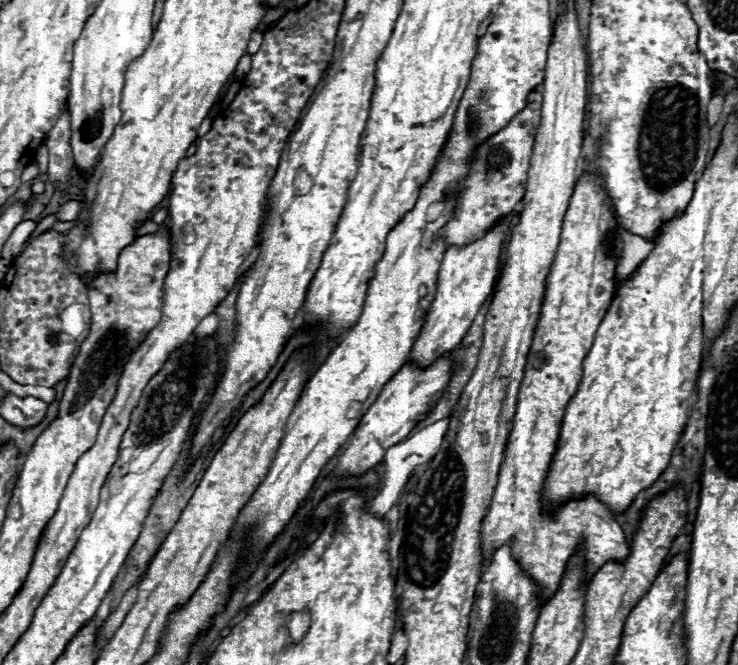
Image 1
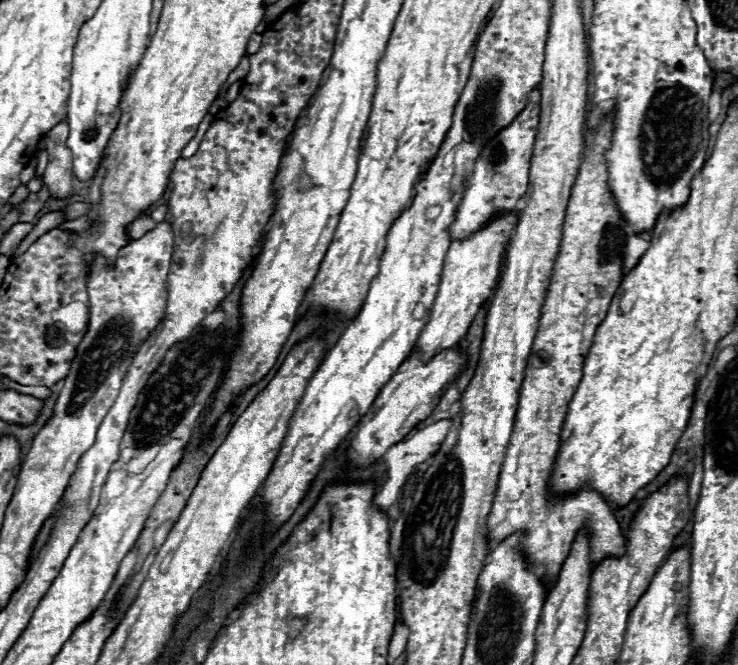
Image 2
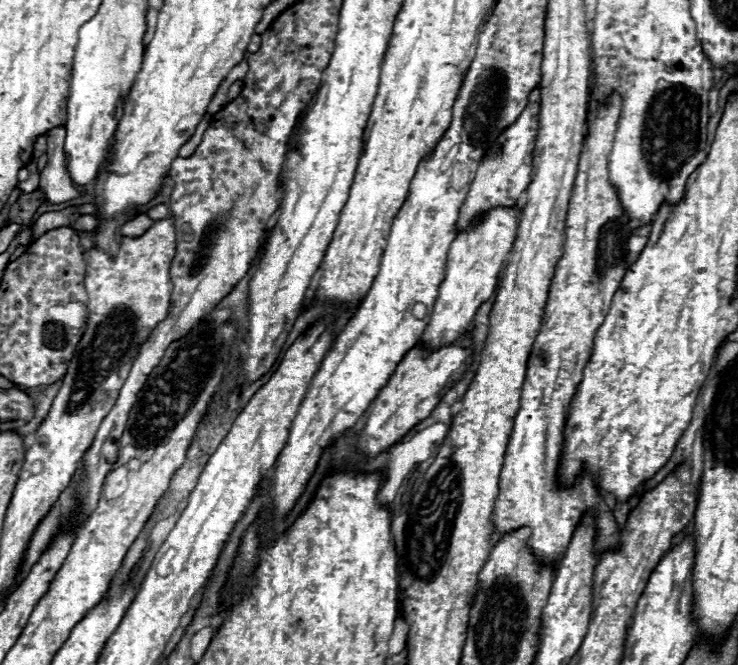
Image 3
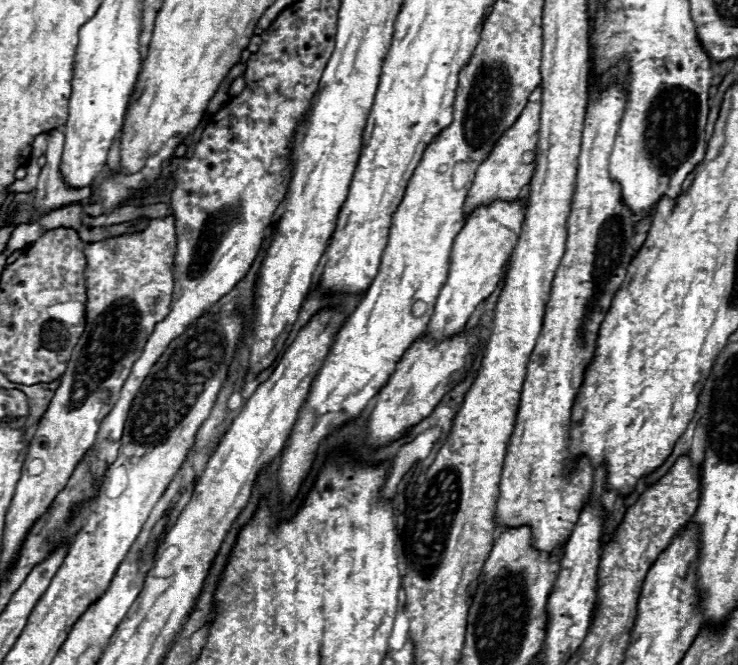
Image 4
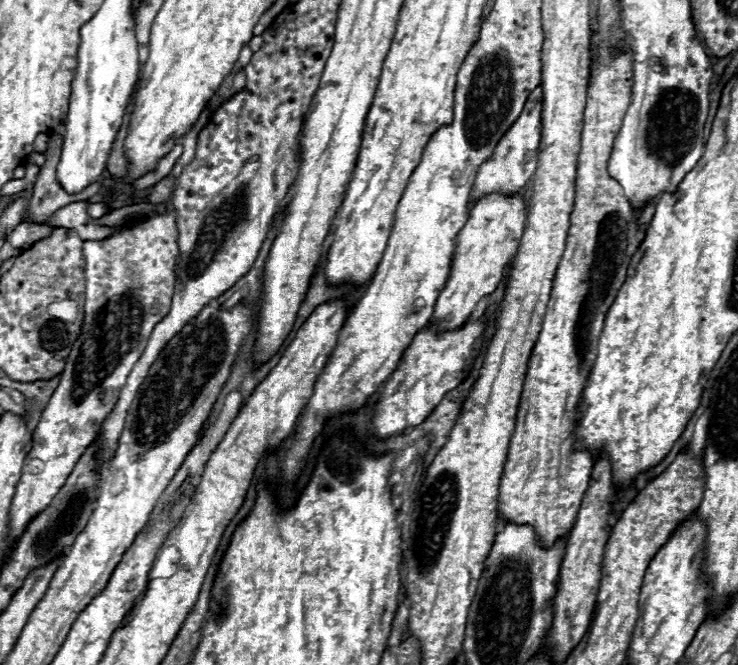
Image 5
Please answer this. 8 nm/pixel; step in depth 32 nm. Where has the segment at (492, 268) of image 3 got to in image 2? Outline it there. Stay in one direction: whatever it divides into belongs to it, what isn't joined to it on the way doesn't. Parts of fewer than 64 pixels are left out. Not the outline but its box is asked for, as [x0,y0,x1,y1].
[414,212,516,362]

